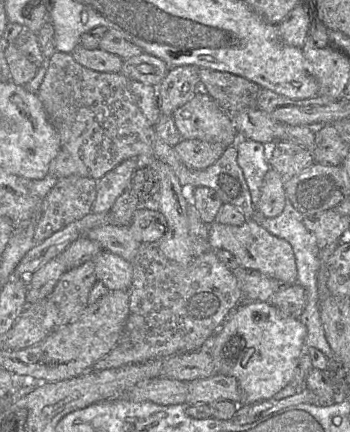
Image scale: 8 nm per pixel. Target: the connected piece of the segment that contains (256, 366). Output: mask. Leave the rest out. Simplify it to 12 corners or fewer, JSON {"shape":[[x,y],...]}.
{"shape":[[269,302],[234,309],[204,348],[241,405],[292,383],[307,329]]}

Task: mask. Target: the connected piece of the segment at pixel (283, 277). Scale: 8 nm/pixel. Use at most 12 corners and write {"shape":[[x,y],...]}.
{"shape":[[252,218],[208,226],[211,250],[283,285],[297,283],[292,246]]}

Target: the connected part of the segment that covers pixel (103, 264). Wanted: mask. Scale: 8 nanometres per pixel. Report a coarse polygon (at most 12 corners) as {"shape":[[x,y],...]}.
{"shape":[[102,250],[93,258],[109,291],[129,290],[132,264]]}

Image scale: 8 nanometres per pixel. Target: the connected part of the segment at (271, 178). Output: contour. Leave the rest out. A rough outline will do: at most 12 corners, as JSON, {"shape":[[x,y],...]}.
{"shape":[[272,167],[261,187],[257,211],[267,218],[285,206],[284,180]]}

